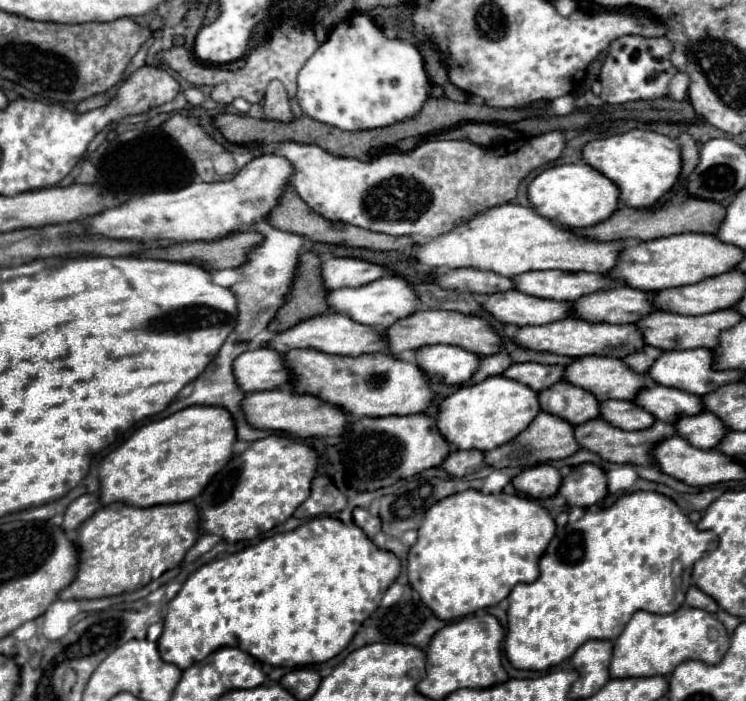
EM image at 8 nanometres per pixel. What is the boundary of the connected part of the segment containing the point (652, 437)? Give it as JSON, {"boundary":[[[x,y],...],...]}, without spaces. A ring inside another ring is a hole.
{"boundary":[[[591,419],[591,421],[585,421],[583,425],[575,427],[575,439],[579,441],[579,447],[583,447],[583,449],[587,449],[605,461],[611,461],[611,463],[633,463],[633,465],[651,463],[651,449],[655,447],[655,443],[659,443],[667,437],[673,437],[673,435],[675,435],[673,425],[663,423],[663,421],[657,421],[651,429],[631,431],[631,433],[621,431],[617,427],[611,427],[603,419]]]}

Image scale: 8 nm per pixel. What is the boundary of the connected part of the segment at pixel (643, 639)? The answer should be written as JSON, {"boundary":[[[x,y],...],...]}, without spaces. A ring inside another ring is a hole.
{"boundary":[[[679,607],[675,613],[669,615],[637,611],[625,625],[623,633],[615,639],[611,677],[669,675],[679,663],[687,659],[699,659],[713,665],[721,661],[727,649],[729,649],[729,635],[723,623],[703,609]]]}

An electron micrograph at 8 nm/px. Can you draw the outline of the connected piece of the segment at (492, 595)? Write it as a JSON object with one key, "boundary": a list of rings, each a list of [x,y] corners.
{"boundary":[[[475,489],[445,497],[427,509],[419,527],[417,543],[409,551],[407,577],[411,587],[421,595],[421,601],[445,621],[459,619],[477,609],[487,609],[503,601],[517,583],[531,583],[539,577],[539,557],[545,553],[555,535],[555,521],[549,511],[532,498],[520,495],[483,495]]]}

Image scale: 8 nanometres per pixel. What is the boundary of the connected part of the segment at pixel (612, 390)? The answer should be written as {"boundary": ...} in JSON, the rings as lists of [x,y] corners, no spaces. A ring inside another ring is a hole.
{"boundary":[[[579,357],[579,359],[573,359],[571,365],[565,367],[563,381],[593,393],[599,401],[633,399],[637,395],[637,391],[651,385],[651,379],[647,375],[631,371],[621,359],[615,359],[615,357]]]}

